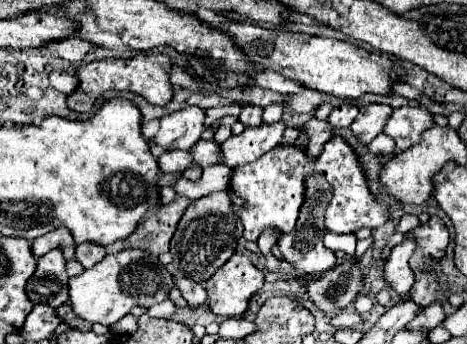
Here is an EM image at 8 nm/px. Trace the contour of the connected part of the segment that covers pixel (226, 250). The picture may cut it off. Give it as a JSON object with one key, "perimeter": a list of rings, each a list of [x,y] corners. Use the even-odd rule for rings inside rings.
{"perimeter":[[[215,191],[207,197],[201,197],[193,201],[183,213],[183,217],[179,219],[179,227],[175,229],[169,249],[173,257],[173,265],[185,277],[203,283],[219,269],[219,265],[223,265],[233,255],[241,233],[243,233],[243,225],[237,219],[237,215],[231,211],[231,199],[227,191]]]}

